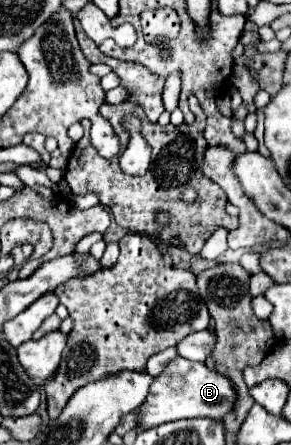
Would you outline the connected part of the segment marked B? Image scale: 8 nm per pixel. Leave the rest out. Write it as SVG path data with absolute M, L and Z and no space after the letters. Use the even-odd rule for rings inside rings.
M175 358L161 376L155 378L147 400L141 404L139 420L141 428L153 428L171 420L183 418L213 418L223 420L237 404L237 390L227 374L221 374L201 362L191 362L185 358Z

